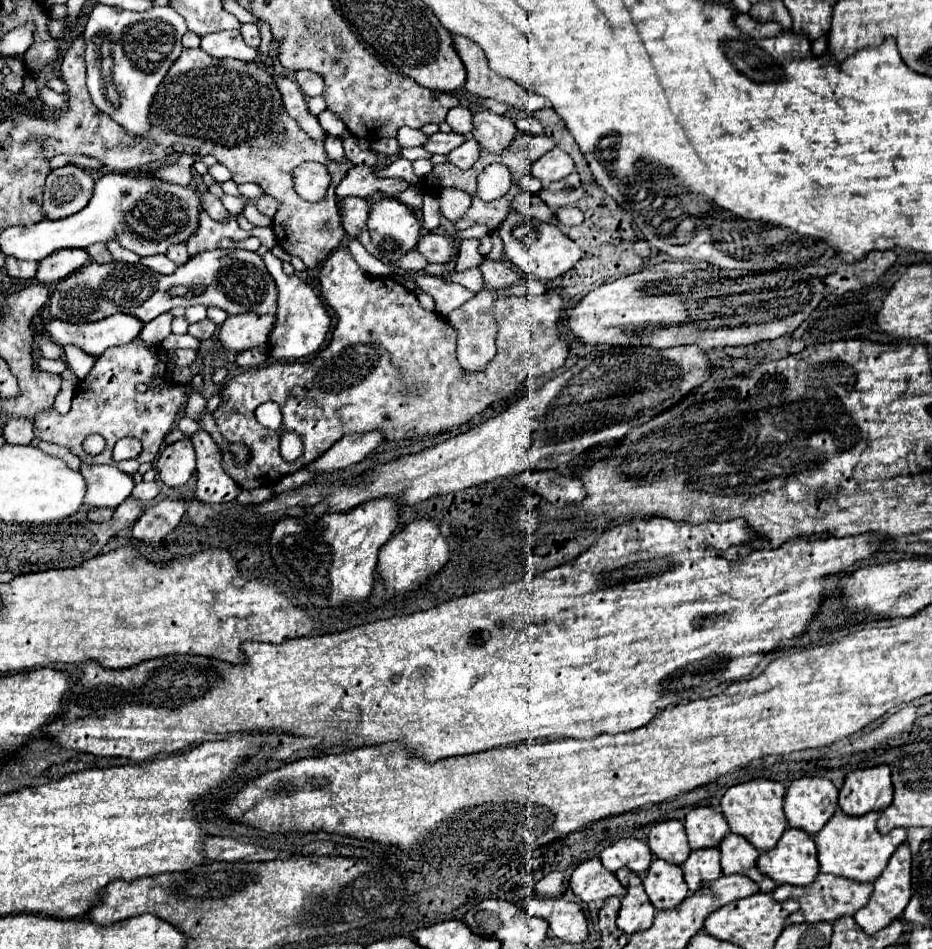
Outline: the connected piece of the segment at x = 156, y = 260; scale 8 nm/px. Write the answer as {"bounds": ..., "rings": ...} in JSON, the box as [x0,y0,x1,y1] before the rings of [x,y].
{"bounds":[140,255,176,273],"rings":[[[166,255],[142,257],[140,261],[142,261],[142,265],[146,265],[146,267],[152,269],[152,271],[158,271],[158,273],[174,273],[174,271],[176,271],[176,265],[174,265]]]}

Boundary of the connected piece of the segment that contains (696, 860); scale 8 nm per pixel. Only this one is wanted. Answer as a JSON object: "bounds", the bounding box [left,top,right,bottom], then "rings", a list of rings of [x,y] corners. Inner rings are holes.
{"bounds":[682,847,722,893],"rings":[[[710,847],[710,851],[692,851],[682,869],[690,893],[698,891],[704,883],[718,879],[722,875],[718,847]]]}

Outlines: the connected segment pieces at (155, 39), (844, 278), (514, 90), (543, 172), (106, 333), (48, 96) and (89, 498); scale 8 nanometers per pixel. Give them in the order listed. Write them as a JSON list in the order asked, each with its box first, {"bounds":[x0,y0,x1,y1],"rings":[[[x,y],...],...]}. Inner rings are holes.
[{"bounds":[86,5,186,135],"rings":[[[94,5],[86,29],[86,73],[88,91],[94,105],[134,135],[146,135],[150,129],[150,103],[166,71],[182,53],[182,35],[186,23],[172,7],[150,7],[144,13],[132,13],[110,5]]]},{"bounds":[824,251,894,295],"rings":[[[872,251],[870,255],[866,255],[866,259],[860,259],[858,263],[838,267],[824,281],[830,293],[842,295],[846,291],[854,291],[874,283],[894,261],[894,251]]]},{"bounds":[454,35,546,113],"rings":[[[454,35],[456,51],[466,65],[468,77],[466,77],[466,89],[472,95],[478,97],[490,97],[498,103],[506,103],[510,107],[516,107],[526,113],[534,113],[542,107],[546,107],[546,99],[540,95],[534,95],[530,91],[524,91],[518,83],[510,81],[508,77],[496,75],[486,61],[484,51],[470,39]]]},{"bounds":[532,149,574,183],"rings":[[[554,149],[548,151],[546,155],[542,155],[534,165],[532,165],[532,173],[544,183],[552,183],[558,179],[564,179],[566,175],[570,175],[574,171],[574,161],[568,153],[564,153],[562,149]]]},{"bounds":[46,315,144,357],"rings":[[[110,315],[100,319],[98,323],[64,323],[64,321],[50,321],[46,325],[46,335],[60,345],[76,345],[86,353],[100,357],[108,347],[126,345],[136,339],[142,331],[144,323],[134,319],[132,315]]]},{"bounds":[40,87,66,109],"rings":[[[42,87],[40,97],[42,97],[42,101],[44,101],[46,105],[50,105],[50,107],[54,107],[54,109],[60,109],[60,107],[66,105],[66,97],[60,95],[60,93],[56,93],[56,91],[52,91],[50,87]]]},{"bounds":[80,465,134,507],"rings":[[[80,465],[80,473],[86,479],[86,499],[88,507],[118,507],[134,489],[130,475],[122,473],[114,465]]]}]

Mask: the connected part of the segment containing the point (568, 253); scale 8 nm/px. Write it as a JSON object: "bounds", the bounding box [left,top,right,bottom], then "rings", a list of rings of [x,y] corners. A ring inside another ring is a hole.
{"bounds":[498,213,580,281],"rings":[[[510,213],[506,217],[506,221],[500,225],[498,233],[504,241],[506,259],[516,269],[520,269],[528,275],[534,275],[542,281],[556,279],[556,277],[564,275],[580,259],[578,245],[568,235],[564,235],[556,225],[548,225],[548,223],[542,223],[542,221],[536,221],[536,219],[528,219],[520,213]]]}

